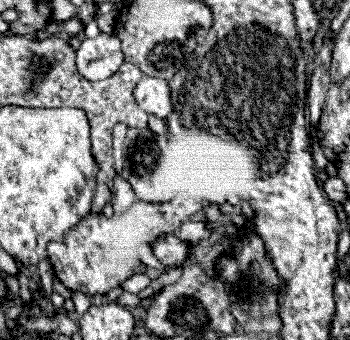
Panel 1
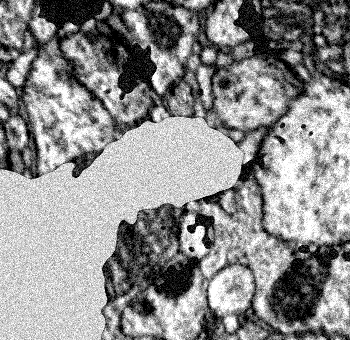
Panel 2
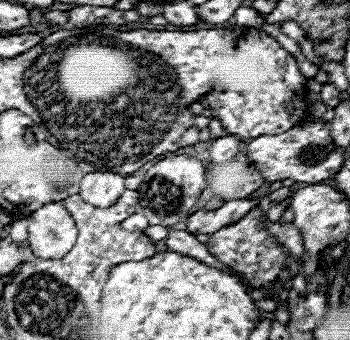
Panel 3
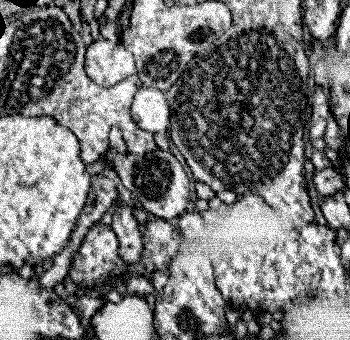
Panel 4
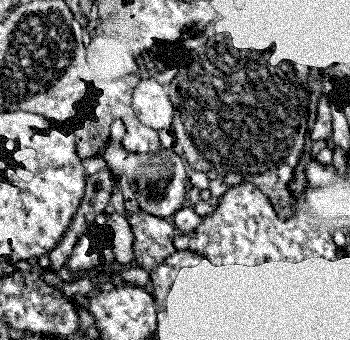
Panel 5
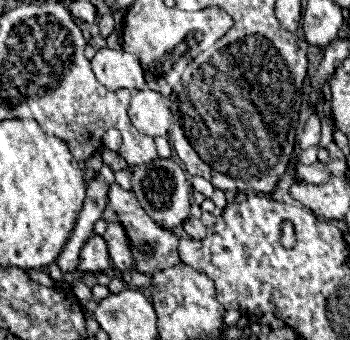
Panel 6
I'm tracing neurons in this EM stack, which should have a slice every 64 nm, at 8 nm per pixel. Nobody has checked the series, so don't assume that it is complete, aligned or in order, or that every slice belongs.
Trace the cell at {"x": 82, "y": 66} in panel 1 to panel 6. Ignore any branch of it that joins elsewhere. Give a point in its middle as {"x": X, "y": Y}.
{"x": 114, "y": 69}

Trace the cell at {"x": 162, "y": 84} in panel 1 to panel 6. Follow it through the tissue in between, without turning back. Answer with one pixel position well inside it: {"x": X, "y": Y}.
{"x": 149, "y": 112}

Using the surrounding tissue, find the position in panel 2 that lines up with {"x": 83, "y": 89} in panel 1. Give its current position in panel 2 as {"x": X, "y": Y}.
{"x": 256, "y": 257}

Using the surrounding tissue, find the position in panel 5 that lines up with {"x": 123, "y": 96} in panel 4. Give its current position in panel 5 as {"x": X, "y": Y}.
{"x": 124, "y": 88}

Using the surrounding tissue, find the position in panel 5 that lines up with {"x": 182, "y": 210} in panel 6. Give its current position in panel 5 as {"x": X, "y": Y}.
{"x": 177, "y": 203}

